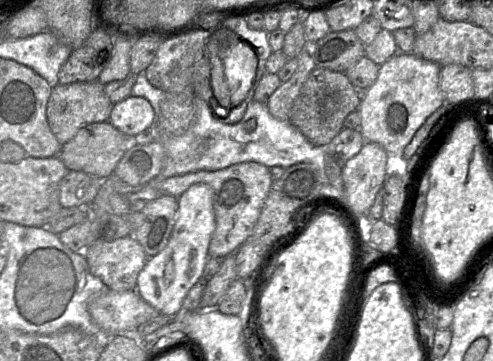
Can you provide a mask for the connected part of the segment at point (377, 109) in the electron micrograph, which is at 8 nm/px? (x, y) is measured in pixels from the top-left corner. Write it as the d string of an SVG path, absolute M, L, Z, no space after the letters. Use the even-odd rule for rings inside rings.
M397 53L379 67L376 81L362 92L358 107L360 132L366 142L379 144L392 161L398 160L425 120L445 103L440 89L441 66L414 53Z

